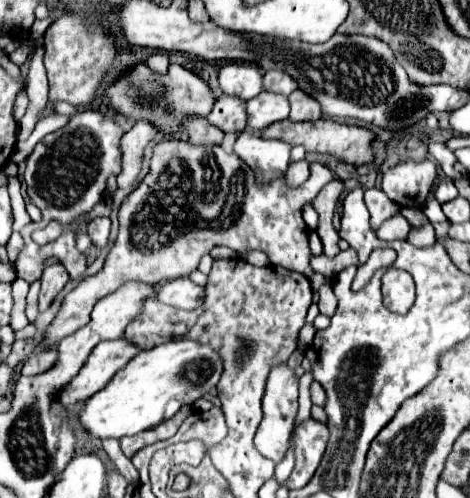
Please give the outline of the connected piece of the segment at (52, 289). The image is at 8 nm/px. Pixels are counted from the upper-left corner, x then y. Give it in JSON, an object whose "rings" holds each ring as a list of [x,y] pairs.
{"rings":[[[47,266],[41,276],[41,294],[39,294],[39,310],[47,310],[53,298],[63,290],[67,284],[69,274],[63,266]]]}

